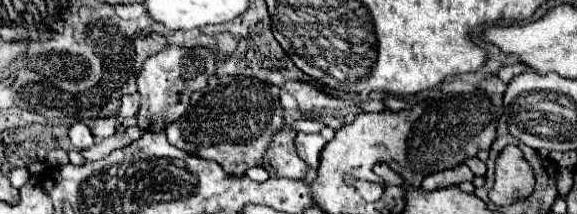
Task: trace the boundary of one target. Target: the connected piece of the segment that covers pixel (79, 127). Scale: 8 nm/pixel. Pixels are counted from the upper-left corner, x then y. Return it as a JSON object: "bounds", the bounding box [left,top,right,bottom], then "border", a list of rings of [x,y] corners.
{"bounds":[69,123,95,149],"border":[[[75,123],[71,125],[69,129],[69,137],[71,137],[71,143],[75,145],[75,149],[89,149],[93,143],[95,143],[95,137],[91,133],[91,129],[85,125],[85,123]]]}

